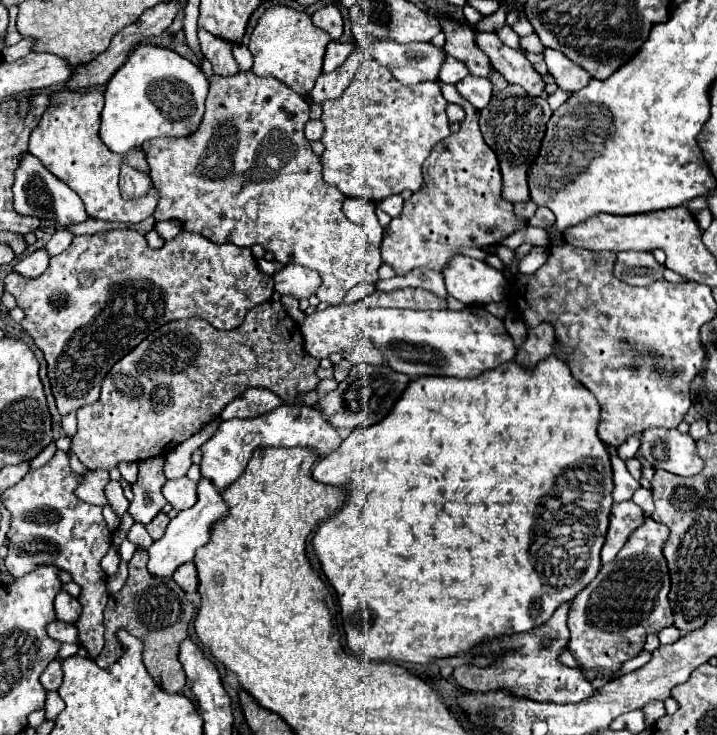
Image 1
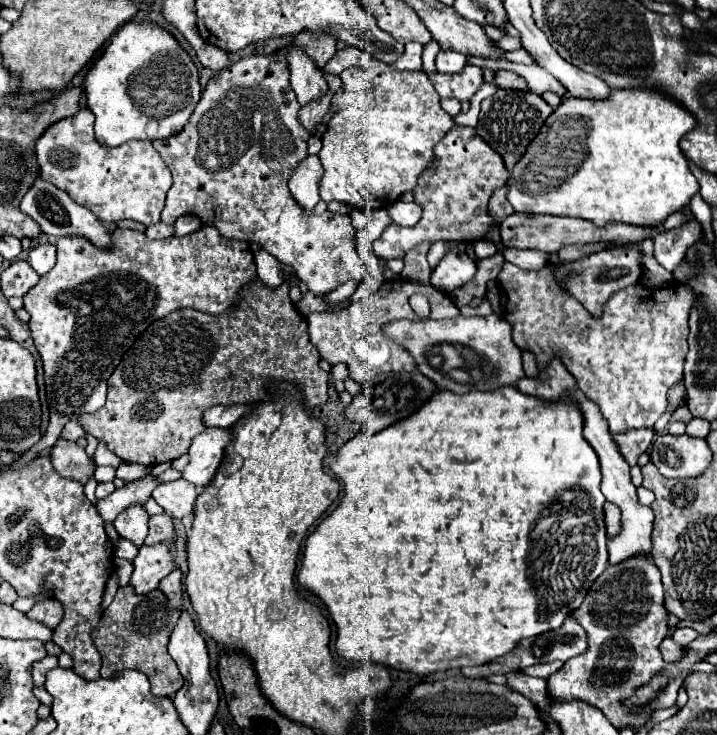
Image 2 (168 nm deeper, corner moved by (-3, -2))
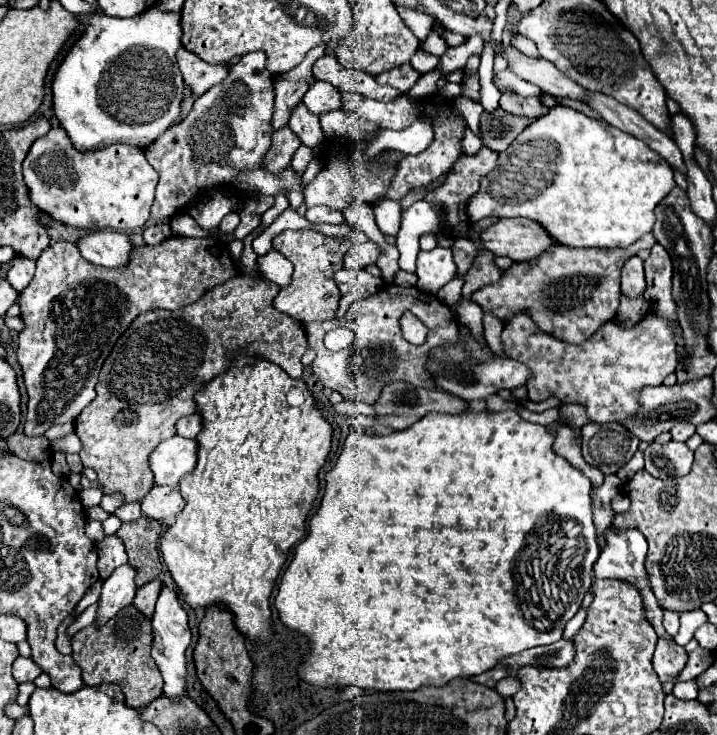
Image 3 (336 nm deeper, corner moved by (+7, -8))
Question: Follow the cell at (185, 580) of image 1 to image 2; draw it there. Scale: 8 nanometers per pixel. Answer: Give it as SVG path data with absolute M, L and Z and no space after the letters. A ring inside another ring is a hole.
M176 568L172 570L172 574L168 574L166 578L160 580L160 592L164 592L164 596L174 604L180 606L182 602L182 588L180 588L180 580L182 580L182 572Z

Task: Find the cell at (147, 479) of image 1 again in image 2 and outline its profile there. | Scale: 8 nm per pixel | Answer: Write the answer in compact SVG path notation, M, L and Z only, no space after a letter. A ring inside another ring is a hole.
M130 506L118 514L118 518L114 520L114 526L120 538L126 538L140 548L148 534L148 518L150 516L144 512L142 506Z

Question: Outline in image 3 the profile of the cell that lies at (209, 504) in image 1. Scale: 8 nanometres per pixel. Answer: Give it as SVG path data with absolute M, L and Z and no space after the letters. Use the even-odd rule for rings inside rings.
M124 564L124 566L118 566L112 572L112 576L104 582L102 594L100 594L100 606L98 606L98 614L96 614L98 624L108 622L110 618L114 618L118 614L118 610L132 604L136 590L138 590L136 574L138 572L132 564Z

